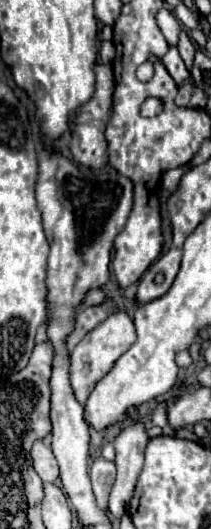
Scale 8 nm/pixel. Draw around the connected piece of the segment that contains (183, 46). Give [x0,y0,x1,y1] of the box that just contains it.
[177,30,195,68]

